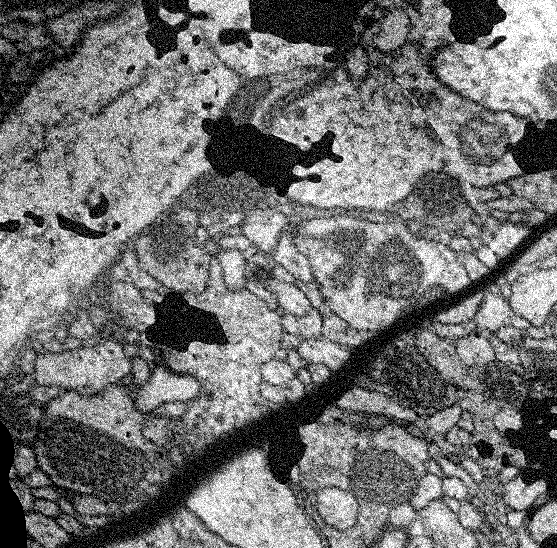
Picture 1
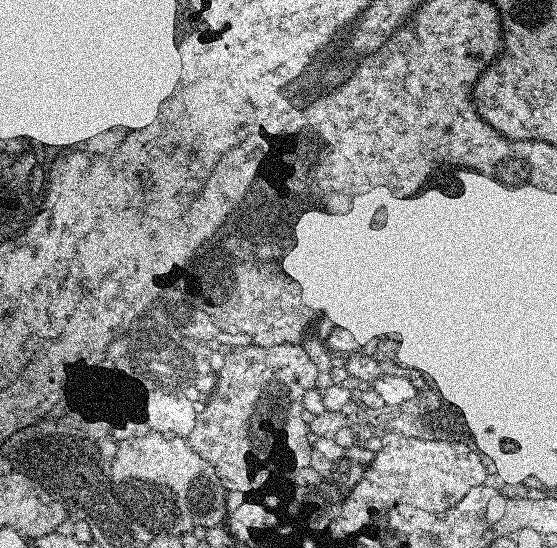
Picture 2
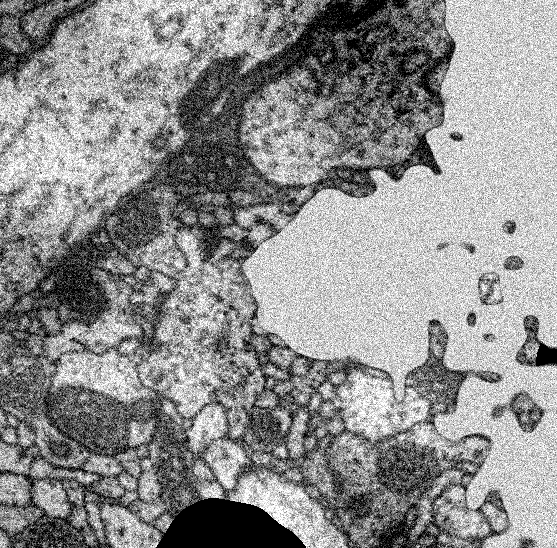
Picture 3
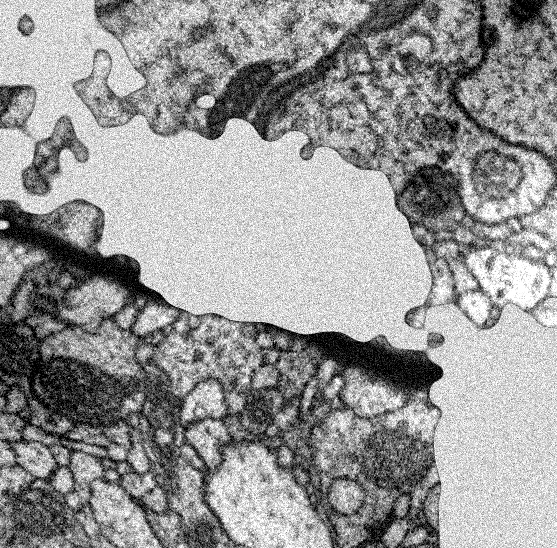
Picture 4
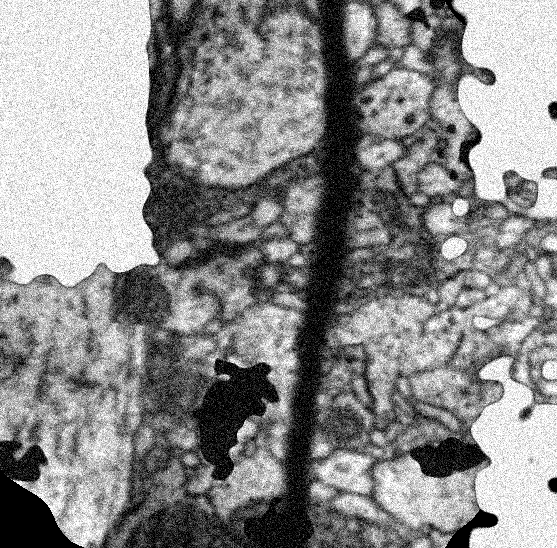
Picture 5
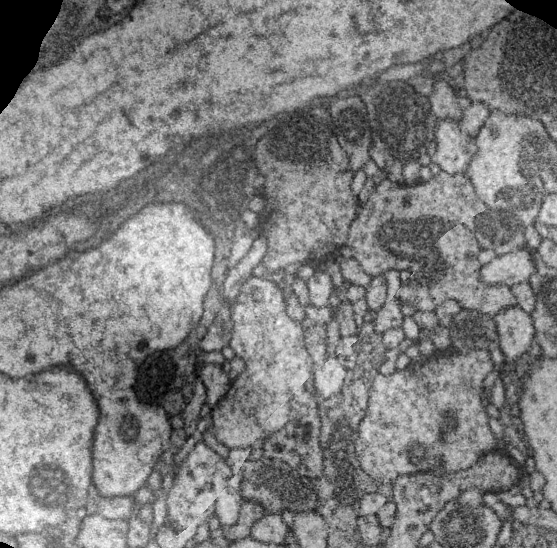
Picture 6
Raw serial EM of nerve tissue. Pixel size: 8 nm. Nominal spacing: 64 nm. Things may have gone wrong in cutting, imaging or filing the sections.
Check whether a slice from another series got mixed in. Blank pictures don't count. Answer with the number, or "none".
none

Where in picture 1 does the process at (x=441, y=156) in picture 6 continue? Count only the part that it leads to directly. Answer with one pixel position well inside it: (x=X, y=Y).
(x=88, y=372)

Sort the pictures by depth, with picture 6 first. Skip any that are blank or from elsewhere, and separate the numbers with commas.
6, 2, 5, 3, 4, 1

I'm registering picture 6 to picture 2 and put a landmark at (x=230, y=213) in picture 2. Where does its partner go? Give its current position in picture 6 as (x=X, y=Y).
(x=239, y=135)

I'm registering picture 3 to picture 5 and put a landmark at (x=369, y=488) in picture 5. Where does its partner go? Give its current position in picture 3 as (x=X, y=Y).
(x=238, y=492)

